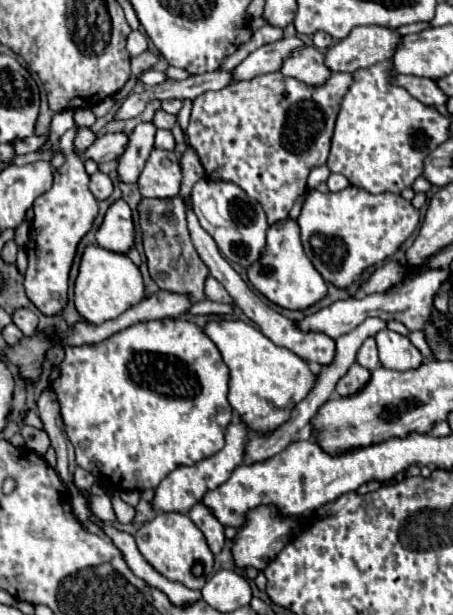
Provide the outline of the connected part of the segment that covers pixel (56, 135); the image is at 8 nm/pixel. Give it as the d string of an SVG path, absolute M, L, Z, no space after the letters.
M60 111L60 113L56 113L54 119L52 119L52 127L50 127L52 131L50 131L46 143L40 147L40 151L48 151L50 147L54 147L54 145L58 143L58 139L60 139L68 129L72 129L72 127L74 127L72 111Z

